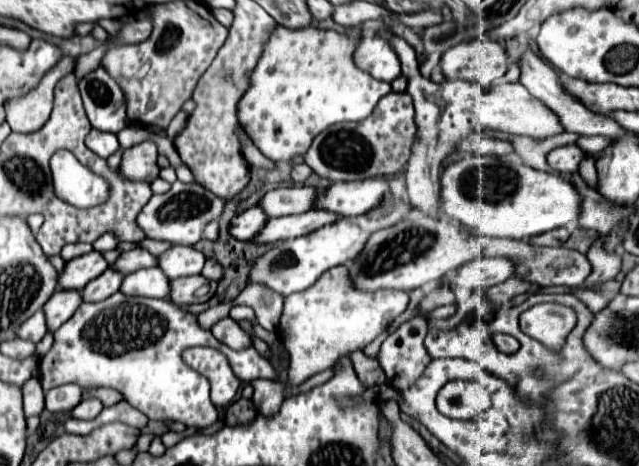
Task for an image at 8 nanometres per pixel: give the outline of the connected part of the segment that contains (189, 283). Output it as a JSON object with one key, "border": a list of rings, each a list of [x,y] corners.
{"border":[[[202,275],[184,276],[184,278],[170,280],[170,302],[176,306],[202,302],[202,298],[198,298],[194,292],[204,285],[210,286],[211,295],[216,292],[216,281],[208,281]]]}

